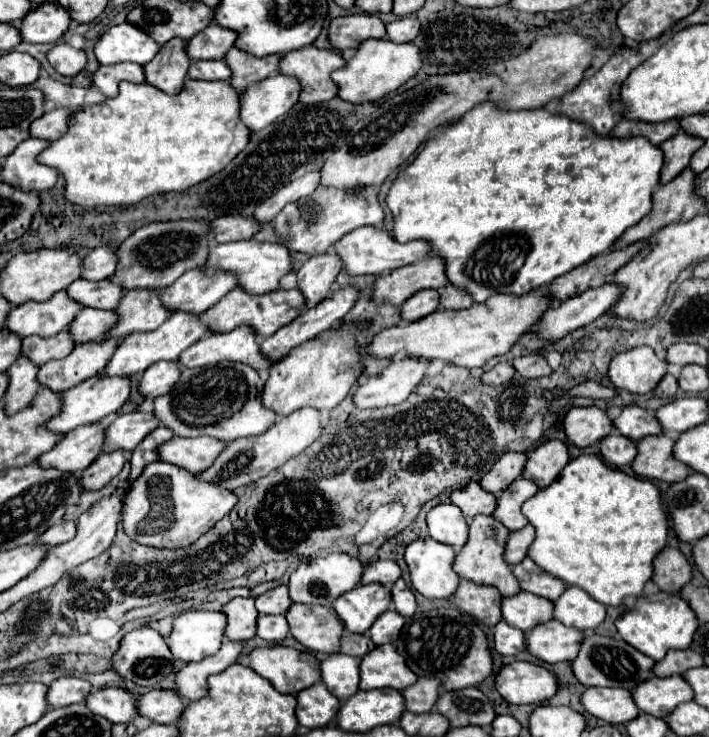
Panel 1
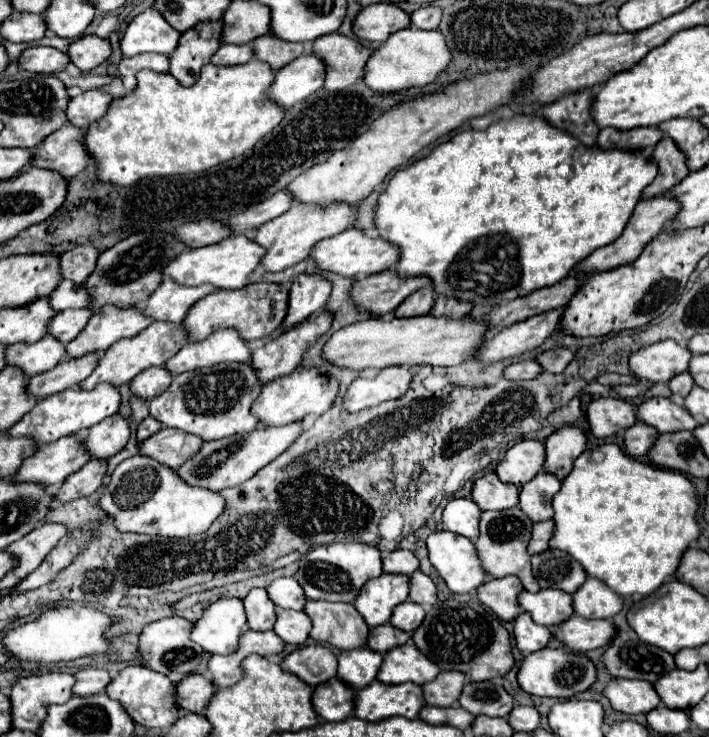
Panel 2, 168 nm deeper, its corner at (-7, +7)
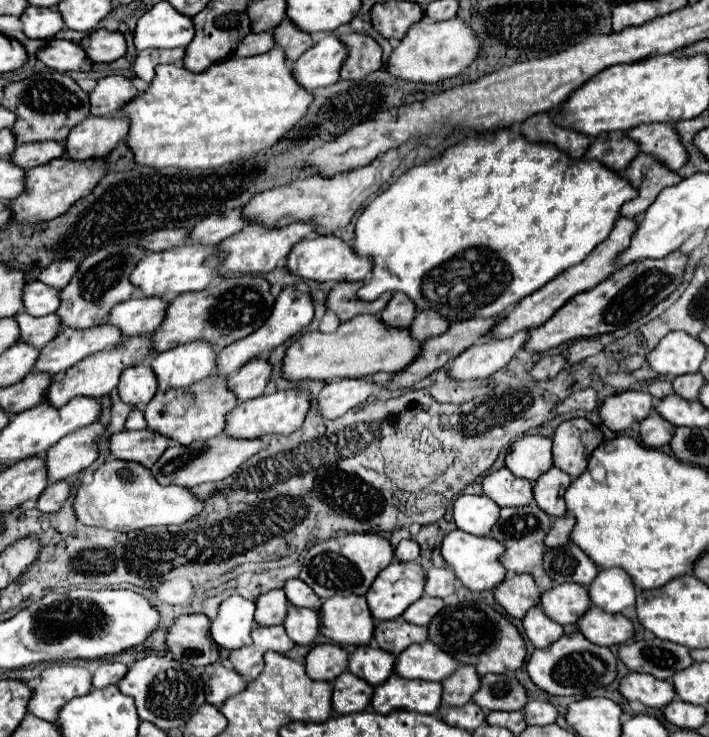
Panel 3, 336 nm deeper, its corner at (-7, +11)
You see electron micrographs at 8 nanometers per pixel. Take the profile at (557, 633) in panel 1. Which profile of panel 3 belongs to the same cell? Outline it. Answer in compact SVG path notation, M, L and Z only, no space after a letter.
M596 606L578 620L578 630L592 644L600 644L600 640L618 640L618 644L612 646L620 646L634 638L634 626L624 614L608 614Z

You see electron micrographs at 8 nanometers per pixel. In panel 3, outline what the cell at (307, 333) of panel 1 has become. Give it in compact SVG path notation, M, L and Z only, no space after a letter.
M250 360L246 366L242 366L236 374L228 378L228 390L234 392L240 402L258 398L264 394L270 372L272 368L268 360Z

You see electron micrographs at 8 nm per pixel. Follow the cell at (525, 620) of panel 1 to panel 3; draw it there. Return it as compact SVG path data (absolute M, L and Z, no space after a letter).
M572 582L554 586L540 598L540 606L544 608L546 616L558 624L576 624L590 604L588 588Z

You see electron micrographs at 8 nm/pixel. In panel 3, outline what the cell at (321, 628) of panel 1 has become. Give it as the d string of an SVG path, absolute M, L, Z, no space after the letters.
M336 596L322 602L320 632L336 644L366 646L372 640L374 618L364 596Z

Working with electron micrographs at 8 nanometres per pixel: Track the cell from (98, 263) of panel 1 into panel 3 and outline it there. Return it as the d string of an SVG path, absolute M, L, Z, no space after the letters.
M58 260L58 262L52 262L48 268L44 268L40 274L38 274L38 280L48 284L50 288L64 288L68 284L68 280L76 274L78 270L78 262L76 260Z

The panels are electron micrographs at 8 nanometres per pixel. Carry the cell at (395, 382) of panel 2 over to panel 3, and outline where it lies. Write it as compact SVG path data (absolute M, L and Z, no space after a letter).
M332 380L326 382L318 394L318 412L320 416L332 420L346 414L350 408L366 402L372 390L380 388L380 384L372 380Z

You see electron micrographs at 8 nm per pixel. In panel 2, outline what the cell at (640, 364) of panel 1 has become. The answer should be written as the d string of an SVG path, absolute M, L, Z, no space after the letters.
M664 340L650 344L648 348L636 350L628 366L632 374L648 382L668 382L672 376L688 370L692 354L688 348L678 346L674 340Z

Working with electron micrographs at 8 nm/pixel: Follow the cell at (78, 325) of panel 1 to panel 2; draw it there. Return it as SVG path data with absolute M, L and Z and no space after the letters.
M88 308L64 310L64 312L56 314L54 320L50 322L48 334L52 332L52 336L56 336L60 342L68 344L68 342L72 342L84 330L84 324L88 324L92 314L94 312L88 312Z

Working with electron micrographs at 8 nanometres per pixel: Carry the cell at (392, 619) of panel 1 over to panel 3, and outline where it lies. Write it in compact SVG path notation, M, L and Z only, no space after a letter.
M422 596L420 600L416 600L416 604L412 604L406 612L404 612L404 620L418 624L418 626L428 626L432 622L432 618L436 616L436 612L440 612L444 608L444 600L442 598L430 598L430 596Z

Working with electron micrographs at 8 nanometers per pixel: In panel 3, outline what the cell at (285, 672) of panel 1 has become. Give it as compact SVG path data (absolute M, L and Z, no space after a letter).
M318 644L306 656L306 672L316 680L336 680L348 668L348 652L338 644Z

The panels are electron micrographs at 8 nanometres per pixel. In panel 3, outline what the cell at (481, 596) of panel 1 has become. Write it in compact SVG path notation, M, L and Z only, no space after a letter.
M512 574L496 590L496 602L512 616L524 618L526 612L540 602L540 590L530 574Z

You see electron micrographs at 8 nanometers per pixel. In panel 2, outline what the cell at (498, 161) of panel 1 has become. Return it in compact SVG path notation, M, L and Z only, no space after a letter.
M516 114L516 116L508 118L508 120L498 120L498 122L490 124L490 126L488 126L486 130L482 130L482 132L480 132L480 130L472 130L472 128L470 128L470 130L462 130L462 132L458 132L456 136L452 136L448 142L442 142L442 144L434 146L428 156L424 156L424 158L416 160L414 164L398 170L398 172L392 176L392 180L388 182L386 190L380 194L378 208L376 208L376 228L378 228L378 232L380 232L380 236L382 236L384 240L388 240L388 242L392 242L392 244L396 244L396 246L400 248L400 262L398 262L398 274L400 274L400 276L420 276L420 274L424 274L424 276L430 276L430 278L432 278L434 292L436 292L438 296L448 296L448 298L454 296L454 298L458 298L458 300L472 302L474 306L496 306L496 304L500 304L502 300L514 300L514 298L518 298L518 296L528 296L530 292L534 292L534 290L538 290L538 288L552 286L552 284L564 280L578 262L586 260L594 250L598 250L598 248L614 242L614 240L622 234L626 222L630 220L630 216L632 216L632 212L634 212L634 206L640 202L642 190L644 190L654 178L656 178L656 166L652 164L652 158L644 158L644 152L642 152L642 156L632 156L630 152L620 152L620 148L610 148L608 152L604 152L602 148L596 148L596 146L588 148L588 146L580 144L578 140L572 140L572 136L568 136L568 132L564 132L564 130L560 130L560 128L552 128L552 124L544 124L544 120L540 120L540 116L536 116L536 114Z

